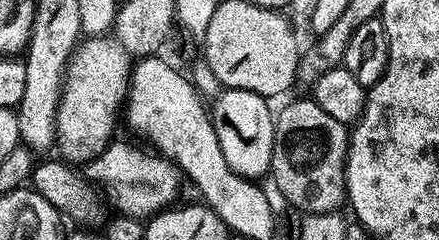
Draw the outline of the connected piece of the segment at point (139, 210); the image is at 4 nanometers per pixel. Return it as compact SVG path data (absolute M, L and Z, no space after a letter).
M110 142L104 153L89 160L88 178L100 184L104 196L110 199L108 202L110 204L113 202L117 206L116 210L122 215L148 221L162 211L170 210L178 202L177 194L180 193L181 181L183 182L183 175L178 166L164 155L154 153L152 150L144 151L133 143L117 142Z

